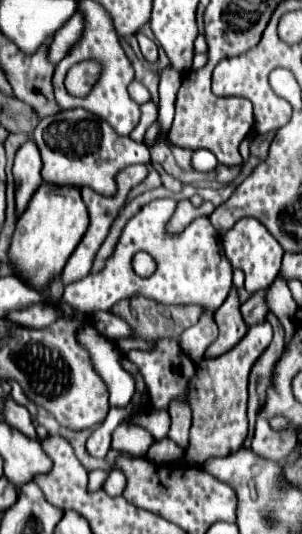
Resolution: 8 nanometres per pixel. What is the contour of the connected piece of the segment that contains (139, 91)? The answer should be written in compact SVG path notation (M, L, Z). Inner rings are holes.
M132 81L132 83L130 83L130 87L128 87L128 91L130 91L130 97L134 97L138 105L142 105L142 103L150 101L150 97L152 97L152 95L150 95L150 91L148 91L142 83L138 83L138 81Z

